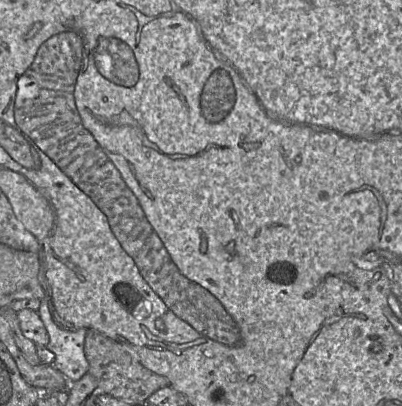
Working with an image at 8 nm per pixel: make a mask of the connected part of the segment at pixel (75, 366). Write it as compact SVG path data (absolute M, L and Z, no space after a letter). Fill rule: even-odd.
M41 299L37 311L49 335L47 349L55 355L53 366L60 371L70 383L83 377L89 369L89 363L84 353L86 328L76 331L67 331L60 328L52 319L48 303Z

